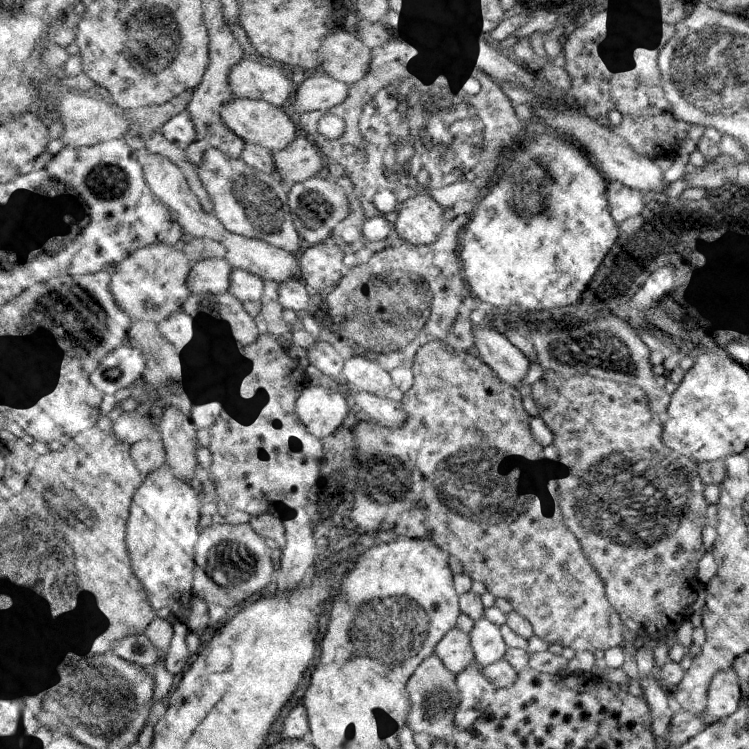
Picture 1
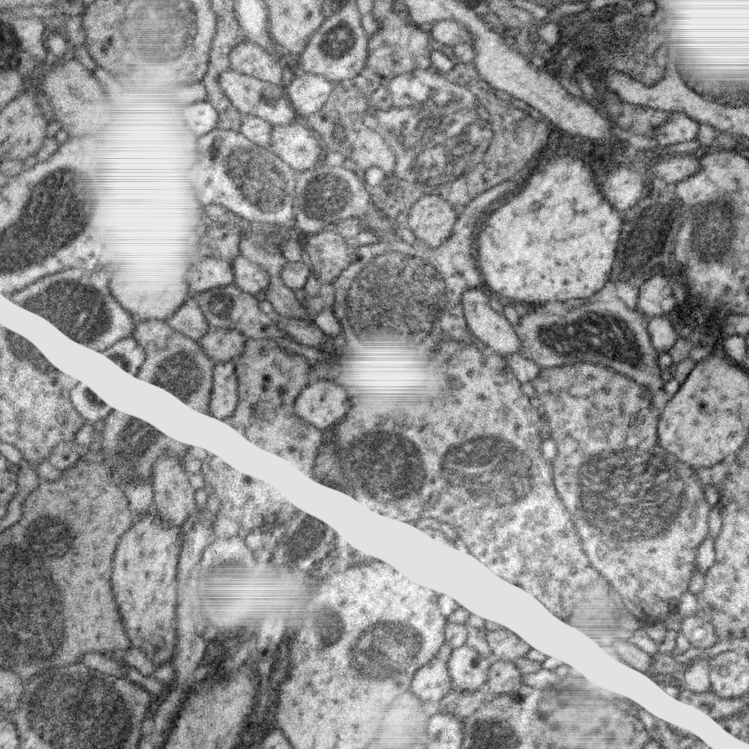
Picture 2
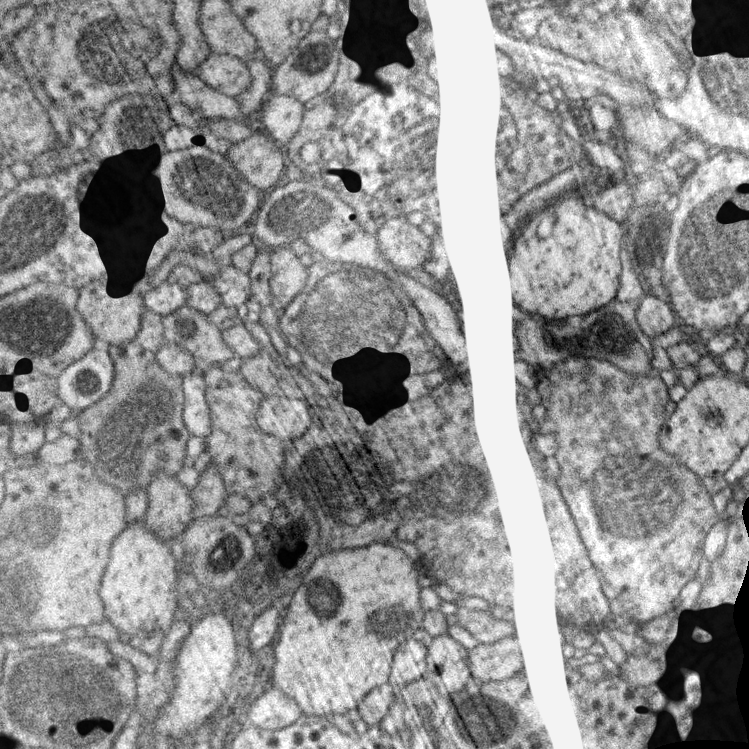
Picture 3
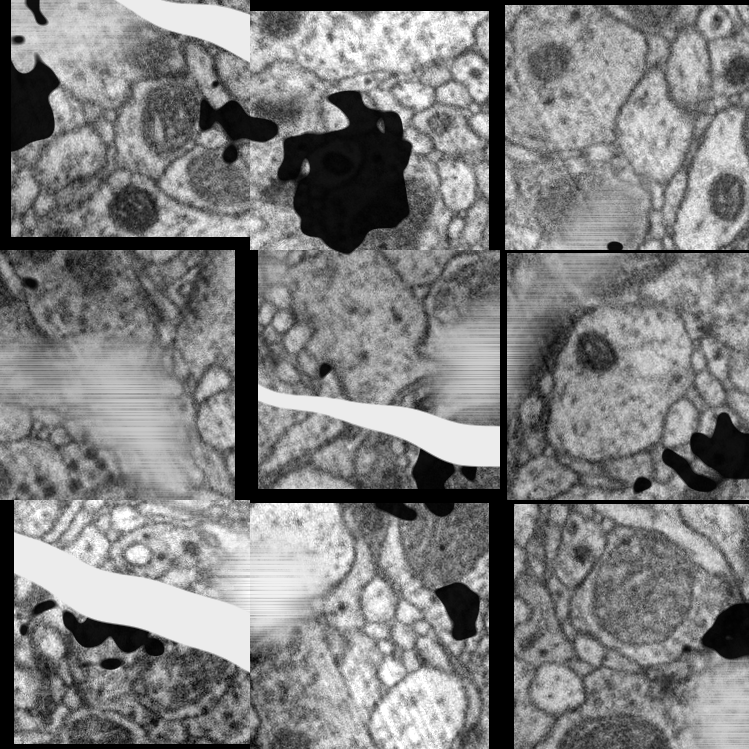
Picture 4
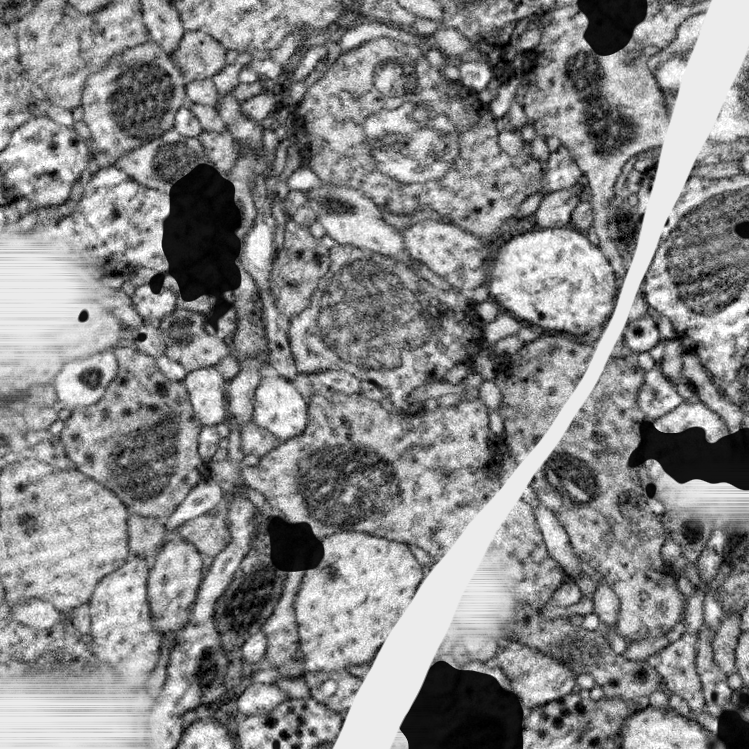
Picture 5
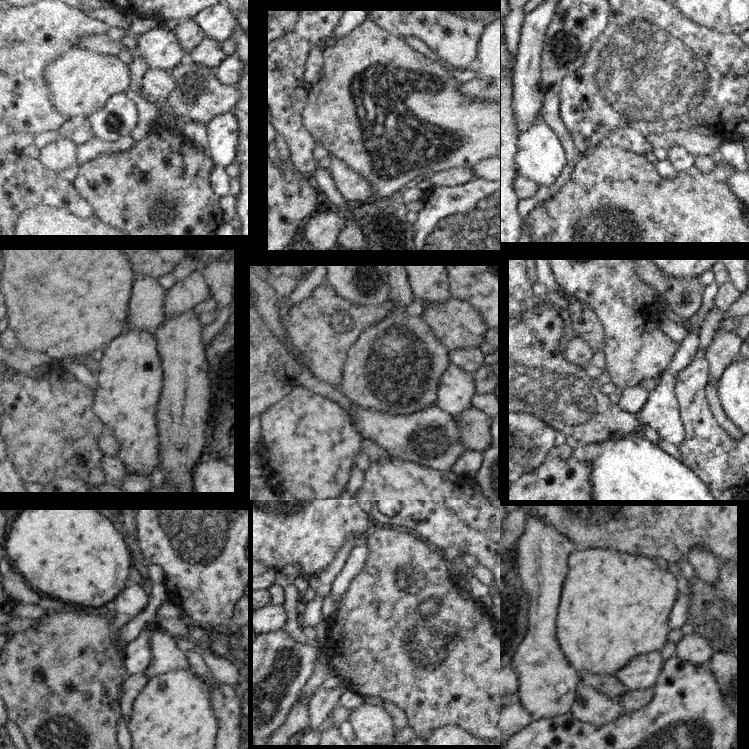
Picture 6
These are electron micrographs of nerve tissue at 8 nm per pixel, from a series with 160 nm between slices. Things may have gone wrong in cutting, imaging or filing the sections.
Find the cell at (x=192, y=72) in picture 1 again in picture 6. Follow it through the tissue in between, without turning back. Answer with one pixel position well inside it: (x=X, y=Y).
(x=310, y=329)

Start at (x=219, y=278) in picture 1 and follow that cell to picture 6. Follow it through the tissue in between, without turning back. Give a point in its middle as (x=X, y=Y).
(x=161, y=47)

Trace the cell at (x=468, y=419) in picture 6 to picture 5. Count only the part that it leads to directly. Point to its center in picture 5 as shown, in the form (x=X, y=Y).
(x=224, y=150)

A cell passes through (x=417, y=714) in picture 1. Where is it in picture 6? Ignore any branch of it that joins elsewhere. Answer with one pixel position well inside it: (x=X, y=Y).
(x=591, y=706)

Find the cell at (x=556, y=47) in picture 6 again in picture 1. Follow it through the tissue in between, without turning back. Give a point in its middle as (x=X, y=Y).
(x=321, y=266)

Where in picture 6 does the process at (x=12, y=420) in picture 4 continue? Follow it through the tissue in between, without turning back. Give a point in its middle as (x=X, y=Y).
(x=521, y=441)

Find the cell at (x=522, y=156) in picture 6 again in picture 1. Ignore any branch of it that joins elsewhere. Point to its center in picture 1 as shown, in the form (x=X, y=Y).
(x=323, y=410)

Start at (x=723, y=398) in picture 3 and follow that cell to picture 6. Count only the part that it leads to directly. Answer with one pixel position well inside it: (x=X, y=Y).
(x=173, y=728)

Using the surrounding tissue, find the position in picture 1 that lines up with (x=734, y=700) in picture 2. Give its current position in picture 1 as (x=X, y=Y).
(x=729, y=709)

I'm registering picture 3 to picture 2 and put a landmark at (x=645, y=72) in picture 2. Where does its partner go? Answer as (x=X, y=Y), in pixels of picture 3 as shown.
(x=665, y=84)

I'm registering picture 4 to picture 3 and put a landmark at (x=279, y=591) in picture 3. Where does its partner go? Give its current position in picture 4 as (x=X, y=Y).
(x=549, y=353)

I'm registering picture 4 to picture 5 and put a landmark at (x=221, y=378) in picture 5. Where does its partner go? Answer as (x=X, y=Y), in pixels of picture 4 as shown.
(x=470, y=169)

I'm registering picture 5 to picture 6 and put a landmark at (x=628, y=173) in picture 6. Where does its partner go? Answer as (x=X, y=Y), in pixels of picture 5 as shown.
(x=368, y=427)

